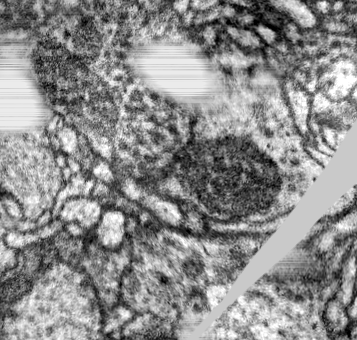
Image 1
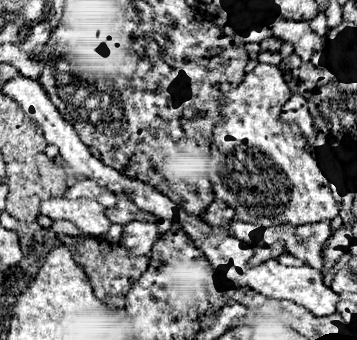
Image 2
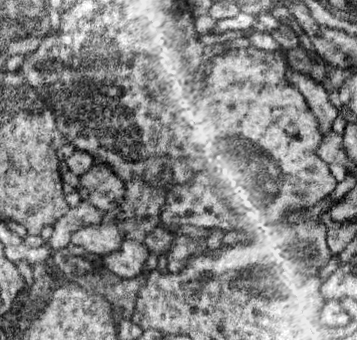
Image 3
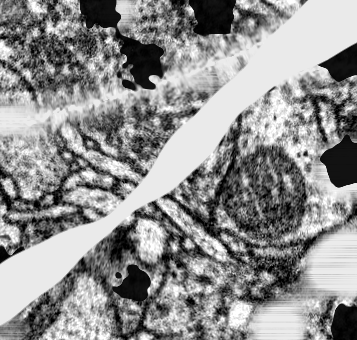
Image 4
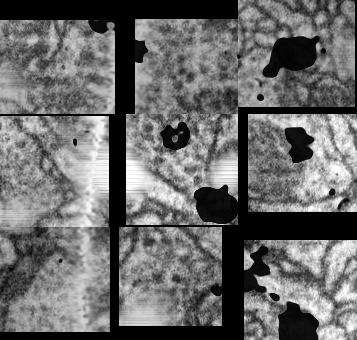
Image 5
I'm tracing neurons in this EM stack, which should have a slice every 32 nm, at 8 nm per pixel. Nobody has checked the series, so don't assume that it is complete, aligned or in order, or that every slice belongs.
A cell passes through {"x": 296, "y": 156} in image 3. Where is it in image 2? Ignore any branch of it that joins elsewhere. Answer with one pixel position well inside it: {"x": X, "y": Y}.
{"x": 266, "y": 171}

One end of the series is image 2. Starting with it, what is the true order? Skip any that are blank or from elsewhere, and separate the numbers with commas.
2, 5, 4, 1, 3

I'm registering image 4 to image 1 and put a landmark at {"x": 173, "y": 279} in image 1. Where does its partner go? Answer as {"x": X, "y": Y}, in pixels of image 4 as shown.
{"x": 202, "y": 302}

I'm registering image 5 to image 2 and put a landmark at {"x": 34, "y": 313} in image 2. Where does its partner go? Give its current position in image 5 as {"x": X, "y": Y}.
{"x": 25, "y": 315}

